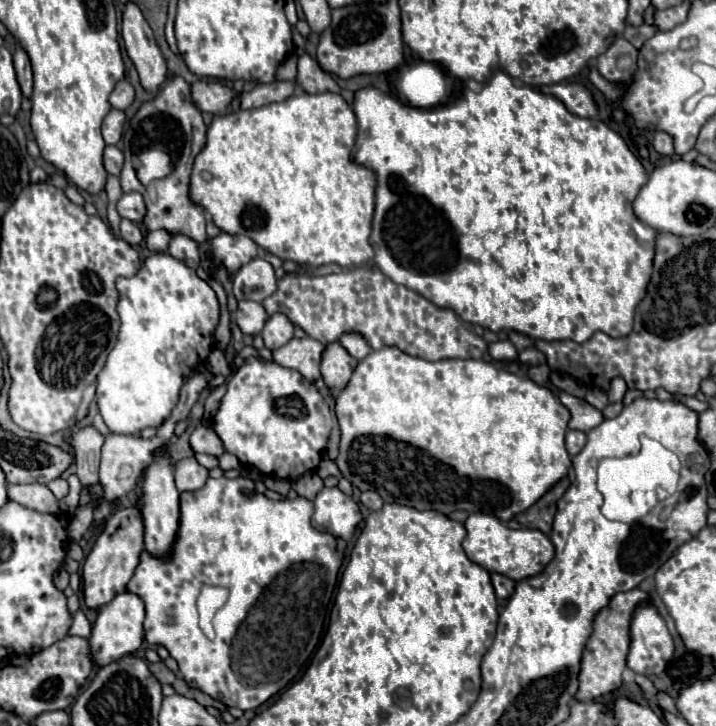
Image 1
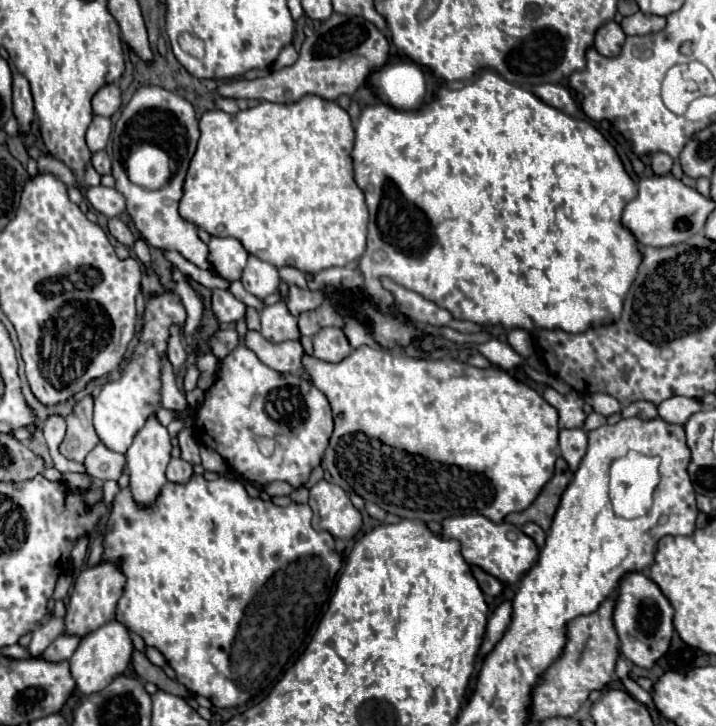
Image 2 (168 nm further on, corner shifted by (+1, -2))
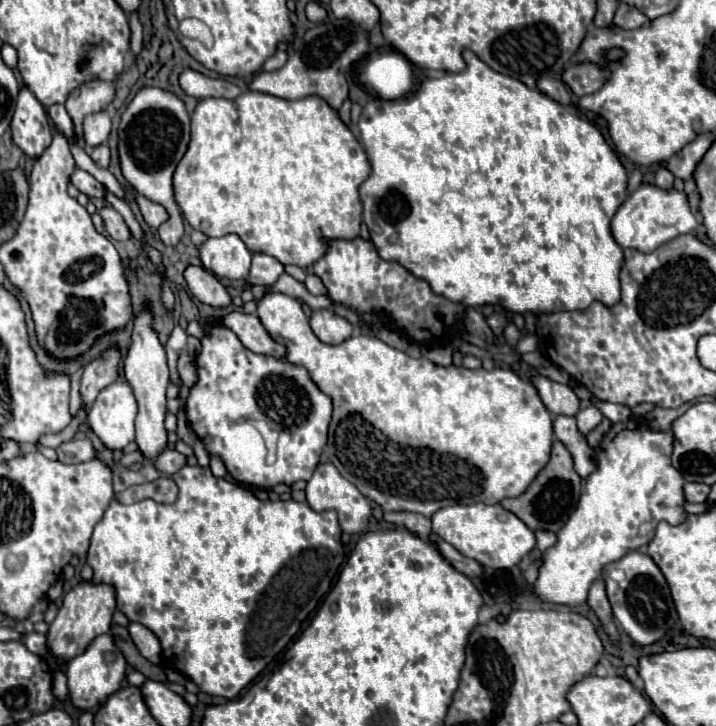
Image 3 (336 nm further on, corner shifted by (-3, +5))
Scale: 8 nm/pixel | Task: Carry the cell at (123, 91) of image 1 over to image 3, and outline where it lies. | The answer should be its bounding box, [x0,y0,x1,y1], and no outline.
[64,80,114,148]

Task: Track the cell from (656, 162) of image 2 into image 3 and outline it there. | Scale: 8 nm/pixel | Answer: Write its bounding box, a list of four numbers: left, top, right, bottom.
[656,164,674,188]

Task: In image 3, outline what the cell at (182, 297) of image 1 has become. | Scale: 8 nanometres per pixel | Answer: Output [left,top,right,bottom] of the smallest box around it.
[88,382,136,450]

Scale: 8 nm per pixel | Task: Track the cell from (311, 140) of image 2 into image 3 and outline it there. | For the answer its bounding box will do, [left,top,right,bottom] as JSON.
[174,92,370,268]

